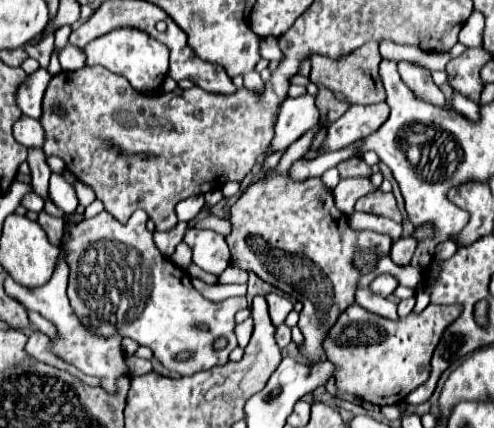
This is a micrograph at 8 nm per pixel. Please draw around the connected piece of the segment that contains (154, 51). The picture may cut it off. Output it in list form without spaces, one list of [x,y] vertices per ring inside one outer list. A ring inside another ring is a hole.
[[[123,28],[123,30],[113,30],[93,42],[89,42],[83,48],[85,54],[85,64],[87,66],[103,66],[115,74],[125,76],[135,90],[145,90],[145,92],[155,92],[161,88],[167,68],[169,68],[169,50],[147,36],[145,32]]]

